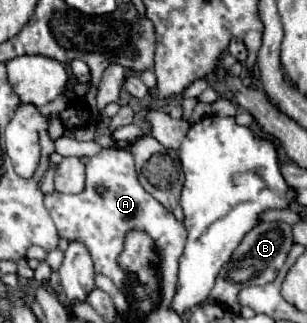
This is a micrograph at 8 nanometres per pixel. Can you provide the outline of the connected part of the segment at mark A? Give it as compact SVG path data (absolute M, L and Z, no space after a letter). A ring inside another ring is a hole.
M103 149L87 163L87 181L85 189L77 195L63 195L51 193L45 195L45 205L55 221L55 227L61 237L67 241L81 239L95 263L95 273L107 275L125 295L129 289L127 275L117 265L117 255L123 249L123 235L127 229L143 229L147 231L161 255L159 263L159 279L161 279L161 307L169 307L171 297L175 293L175 273L177 273L177 259L183 249L183 241L187 237L185 225L175 219L159 201L155 201L139 183L135 173L135 163L131 153L125 149ZM97 185L105 187L105 193L99 195L95 191Z

